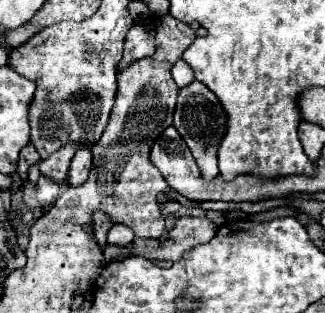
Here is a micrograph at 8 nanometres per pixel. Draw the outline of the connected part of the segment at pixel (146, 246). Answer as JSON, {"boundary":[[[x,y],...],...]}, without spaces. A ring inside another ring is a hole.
{"boundary":[[[178,218],[176,226],[160,242],[156,238],[134,238],[132,254],[146,260],[170,260],[176,262],[184,252],[198,244],[206,244],[214,238],[216,226],[208,218]]]}

